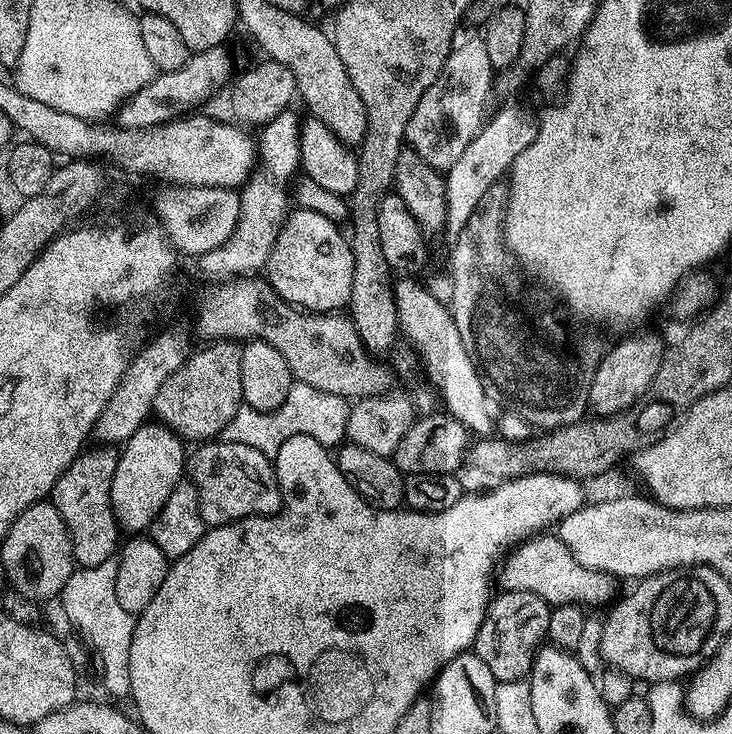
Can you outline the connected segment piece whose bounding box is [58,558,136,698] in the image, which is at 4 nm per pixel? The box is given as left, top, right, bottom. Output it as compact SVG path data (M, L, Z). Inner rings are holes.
M115 558L98 562L98 566L77 567L60 592L58 603L64 607L70 623L81 628L88 635L94 651L100 655L100 668L104 671L104 688L112 696L131 697L130 642L134 638L136 616L122 610L118 594L114 594L114 577L118 574Z

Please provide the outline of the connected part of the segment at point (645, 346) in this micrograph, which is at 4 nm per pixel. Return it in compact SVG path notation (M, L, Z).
M643 332L620 338L609 352L601 355L600 365L591 373L592 385L586 391L587 407L604 416L600 418L615 418L627 412L641 396L647 396L648 388L654 382L654 374L658 374L658 366L662 366L664 361L666 344L658 337Z

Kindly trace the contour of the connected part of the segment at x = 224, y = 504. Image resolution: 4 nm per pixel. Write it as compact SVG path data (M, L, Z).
M226 439L219 442L204 442L197 448L200 449L190 456L190 483L198 490L202 518L208 528L233 524L236 520L246 520L251 516L275 516L280 511L282 507L280 483L276 480L276 469L269 457L263 456L256 448L235 444L233 440Z

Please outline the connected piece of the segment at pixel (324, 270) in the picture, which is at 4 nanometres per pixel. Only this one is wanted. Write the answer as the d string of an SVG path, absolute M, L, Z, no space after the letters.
M297 207L289 211L288 219L284 221L280 233L272 243L272 252L268 256L266 265L266 279L272 285L272 291L280 299L294 308L317 314L332 314L349 307L351 282L354 277L354 258L349 237L345 233L340 233L340 228L341 225L337 221L326 218L322 214L314 214L314 210Z

